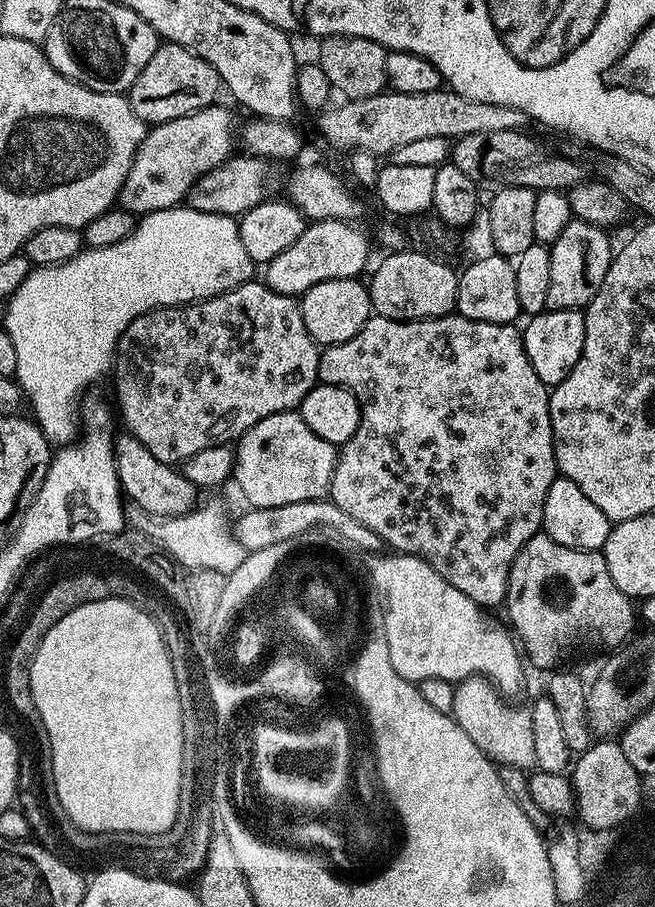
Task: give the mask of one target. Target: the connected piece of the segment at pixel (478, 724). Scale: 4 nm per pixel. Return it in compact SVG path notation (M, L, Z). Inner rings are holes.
M470 676L456 684L454 710L450 713L466 738L500 766L518 766L525 770L537 767L534 754L531 711L527 707L515 708L502 695L499 688L486 676Z

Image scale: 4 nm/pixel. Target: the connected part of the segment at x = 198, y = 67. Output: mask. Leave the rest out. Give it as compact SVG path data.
M164 42L157 47L154 58L146 62L146 70L138 74L126 95L134 114L138 114L145 125L155 126L210 107L217 103L219 92L222 92L220 75L210 62L182 46Z

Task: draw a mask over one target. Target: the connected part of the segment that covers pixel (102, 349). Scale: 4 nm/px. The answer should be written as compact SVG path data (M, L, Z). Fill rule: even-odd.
M177 206L149 212L137 223L136 228L129 236L122 238L122 242L114 242L114 246L102 246L101 248L89 248L82 250L73 260L68 260L64 264L55 264L49 268L36 268L18 286L18 290L13 296L7 297L8 309L4 312L3 331L10 334L10 339L14 342L14 351L18 353L18 366L16 367L15 381L20 386L27 401L34 408L33 415L40 425L42 434L53 446L67 446L77 439L82 428L80 418L81 397L84 391L103 374L111 369L114 364L116 345L121 334L134 322L134 318L143 316L145 312L151 312L154 308L171 308L177 304L191 304L198 300L207 300L210 296L217 296L220 292L229 292L231 288L236 288L240 284L247 284L253 279L252 271L254 265L250 254L246 254L246 246L242 246L239 223L233 217L219 216L218 214L206 214L187 206Z

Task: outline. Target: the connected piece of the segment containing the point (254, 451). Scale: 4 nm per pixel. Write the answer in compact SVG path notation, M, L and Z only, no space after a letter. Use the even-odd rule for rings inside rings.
M299 411L279 412L270 414L270 418L262 418L262 422L258 422L240 437L234 451L236 453L234 480L235 483L240 483L241 490L248 495L247 503L251 507L286 506L290 502L322 500L329 495L332 475L336 469L337 445L314 435L310 426L306 426L306 422L300 417Z

